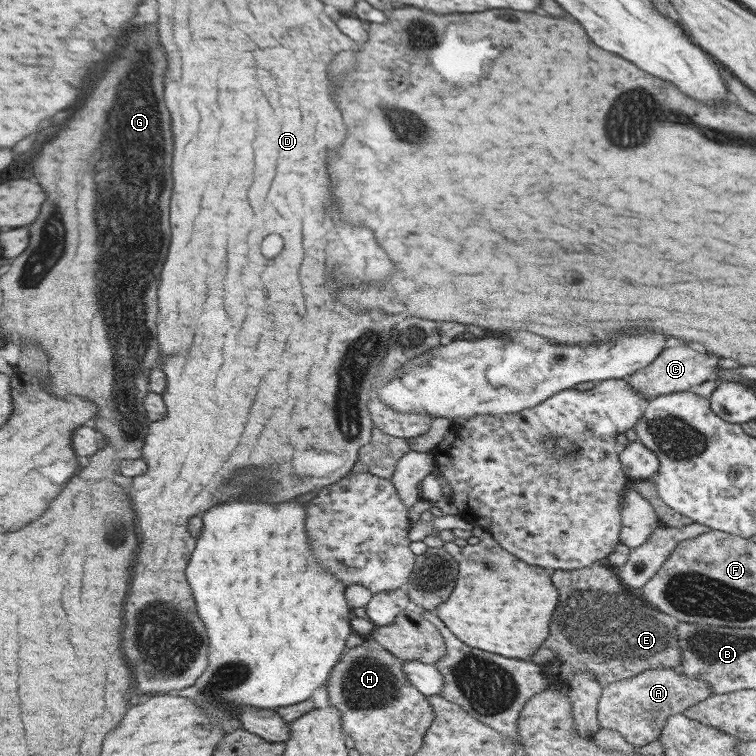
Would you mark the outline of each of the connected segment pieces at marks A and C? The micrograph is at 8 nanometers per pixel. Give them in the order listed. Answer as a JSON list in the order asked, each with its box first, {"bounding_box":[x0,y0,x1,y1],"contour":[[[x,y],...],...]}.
[{"bounding_box":[596,669,713,747],"contour":[[[678,669],[643,671],[625,681],[609,682],[600,688],[596,717],[600,728],[616,731],[627,743],[641,747],[654,742],[666,725],[666,718],[682,713],[713,695],[707,682],[689,678]]]},{"bounding_box":[630,346,713,401],"contour":[[[689,346],[665,348],[655,357],[653,364],[649,364],[638,372],[633,373],[630,379],[637,383],[636,388],[640,392],[645,392],[645,394],[651,396],[651,398],[644,398],[647,401],[653,400],[662,394],[683,390],[689,391],[691,388],[695,388],[695,384],[701,385],[701,380],[705,380],[713,372],[713,366],[705,366],[703,360],[705,360],[705,354],[695,352]]]}]

